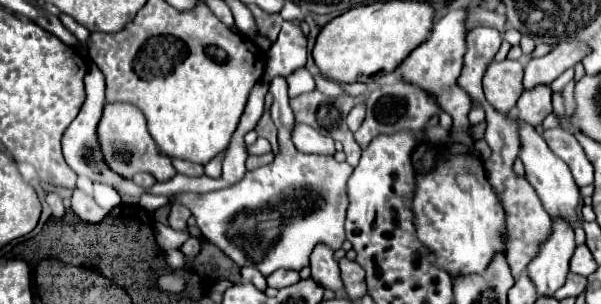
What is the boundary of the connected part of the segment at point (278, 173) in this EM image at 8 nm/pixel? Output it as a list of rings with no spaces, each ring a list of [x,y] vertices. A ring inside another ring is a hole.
[[[274,77],[269,85],[269,92],[274,95],[272,105],[272,121],[278,129],[278,147],[280,153],[276,153],[274,161],[270,165],[264,165],[246,173],[246,177],[226,189],[210,191],[210,193],[178,193],[172,197],[158,197],[158,195],[142,195],[140,205],[148,211],[156,211],[160,205],[168,203],[180,203],[190,209],[192,217],[196,219],[198,229],[202,235],[214,243],[222,253],[226,253],[238,267],[256,267],[264,277],[272,271],[284,267],[284,269],[296,269],[308,265],[308,257],[316,243],[326,243],[332,249],[338,249],[344,243],[344,219],[348,209],[348,193],[346,183],[352,175],[352,167],[348,163],[338,163],[334,157],[328,155],[308,155],[302,151],[296,151],[292,147],[292,127],[296,125],[290,103],[288,103],[288,85],[282,77]]]

